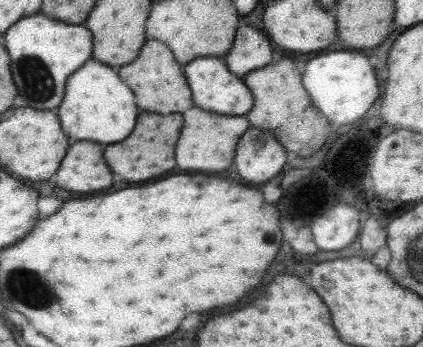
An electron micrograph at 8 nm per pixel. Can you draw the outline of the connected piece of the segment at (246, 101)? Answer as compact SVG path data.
M198 58L192 60L190 64L186 64L184 68L188 84L192 88L192 98L196 102L196 106L210 110L210 112L218 112L220 115L236 115L244 116L250 112L254 104L252 91L246 86L243 77L234 76L229 72L227 62L222 58Z

